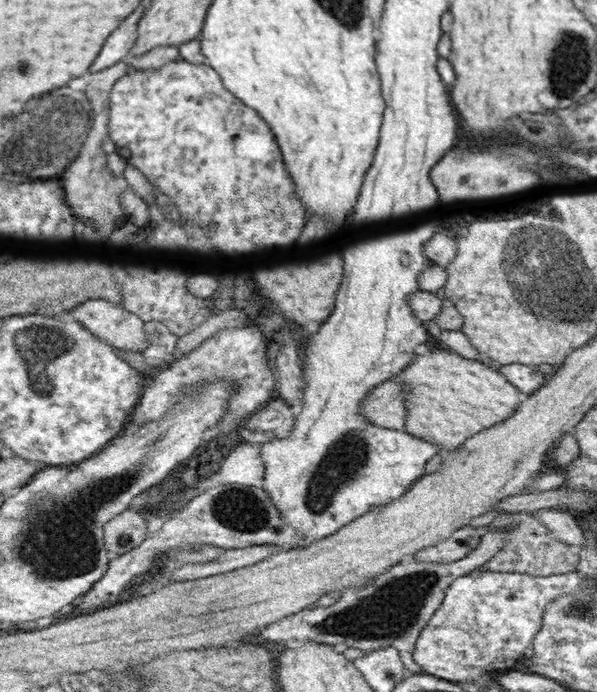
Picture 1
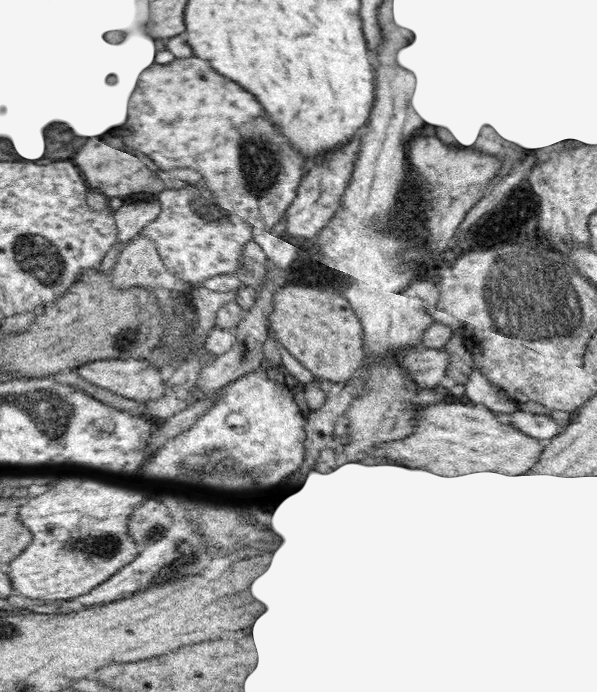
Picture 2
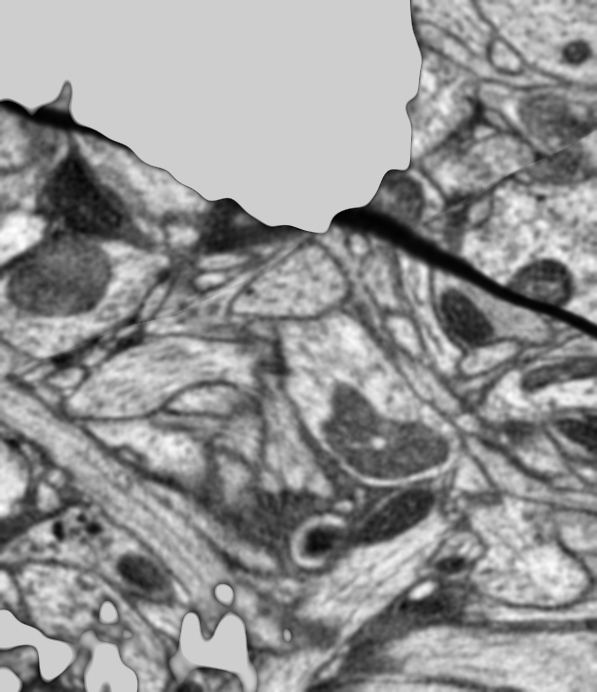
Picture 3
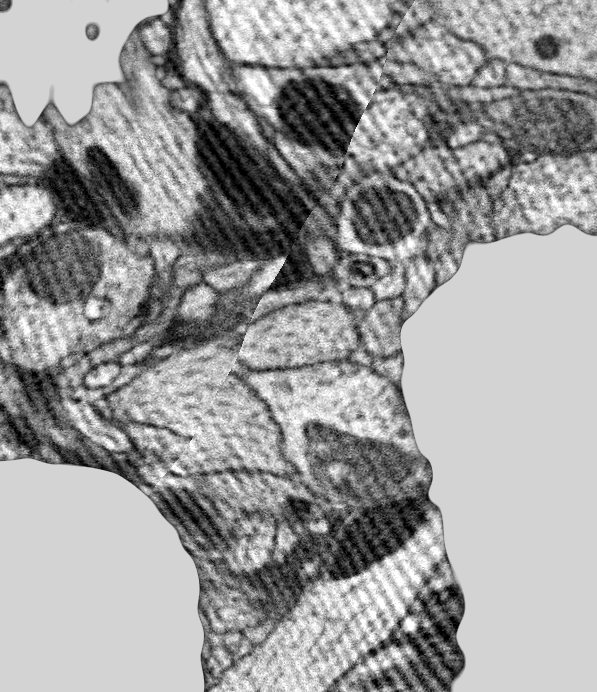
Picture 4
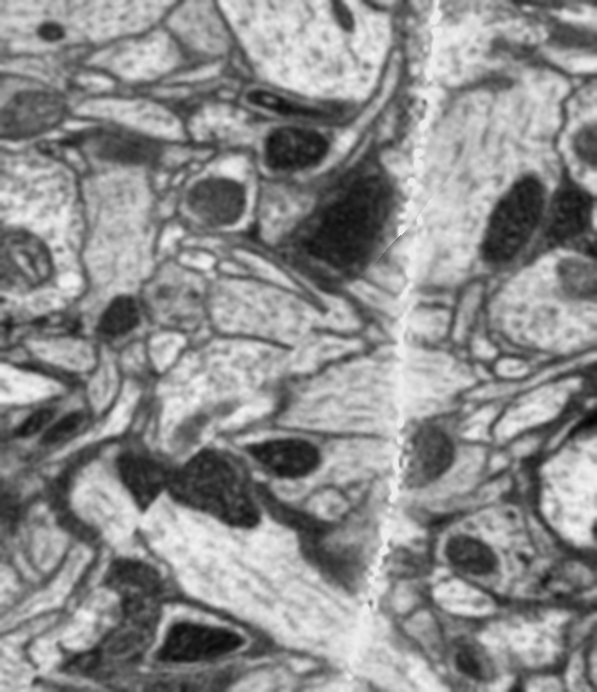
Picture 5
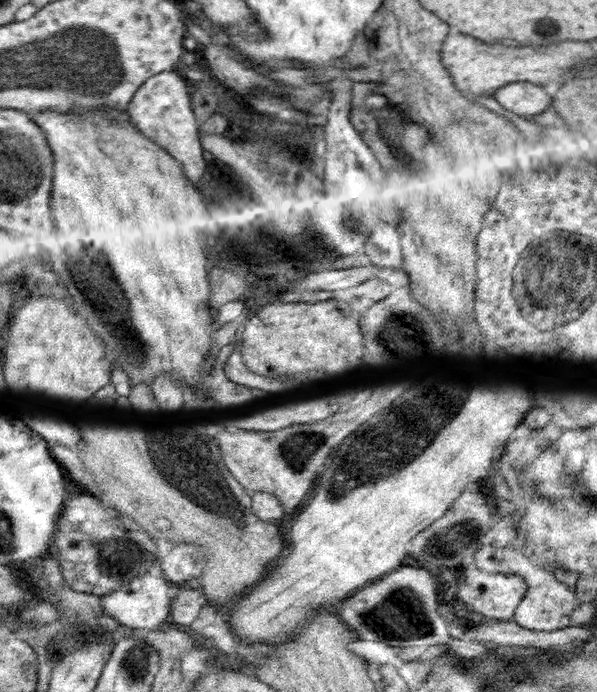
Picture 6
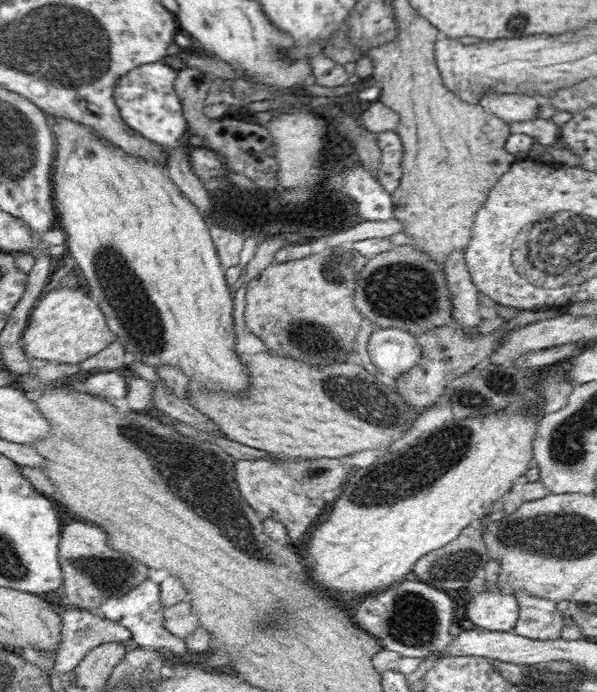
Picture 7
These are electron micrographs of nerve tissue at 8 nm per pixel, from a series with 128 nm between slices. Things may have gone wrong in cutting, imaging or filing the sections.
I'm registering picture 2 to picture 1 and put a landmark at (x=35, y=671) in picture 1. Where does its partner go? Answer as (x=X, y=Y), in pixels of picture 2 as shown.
(x=58, y=651)

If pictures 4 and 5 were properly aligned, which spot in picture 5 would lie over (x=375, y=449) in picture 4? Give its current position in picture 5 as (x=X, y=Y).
(x=182, y=418)

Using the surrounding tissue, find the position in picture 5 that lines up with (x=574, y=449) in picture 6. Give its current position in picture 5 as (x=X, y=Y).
(x=4, y=531)

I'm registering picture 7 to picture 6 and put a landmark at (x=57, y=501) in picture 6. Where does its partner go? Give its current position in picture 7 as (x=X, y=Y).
(x=62, y=529)

